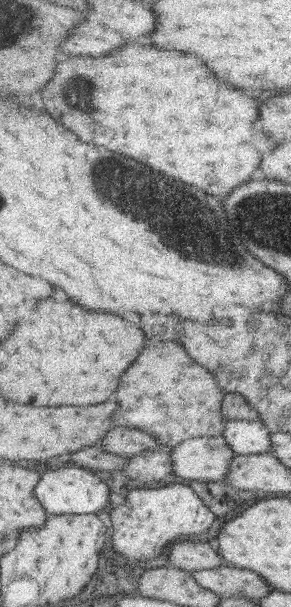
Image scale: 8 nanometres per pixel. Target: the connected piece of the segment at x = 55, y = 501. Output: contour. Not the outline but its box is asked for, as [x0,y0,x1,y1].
[35,467,111,515]

